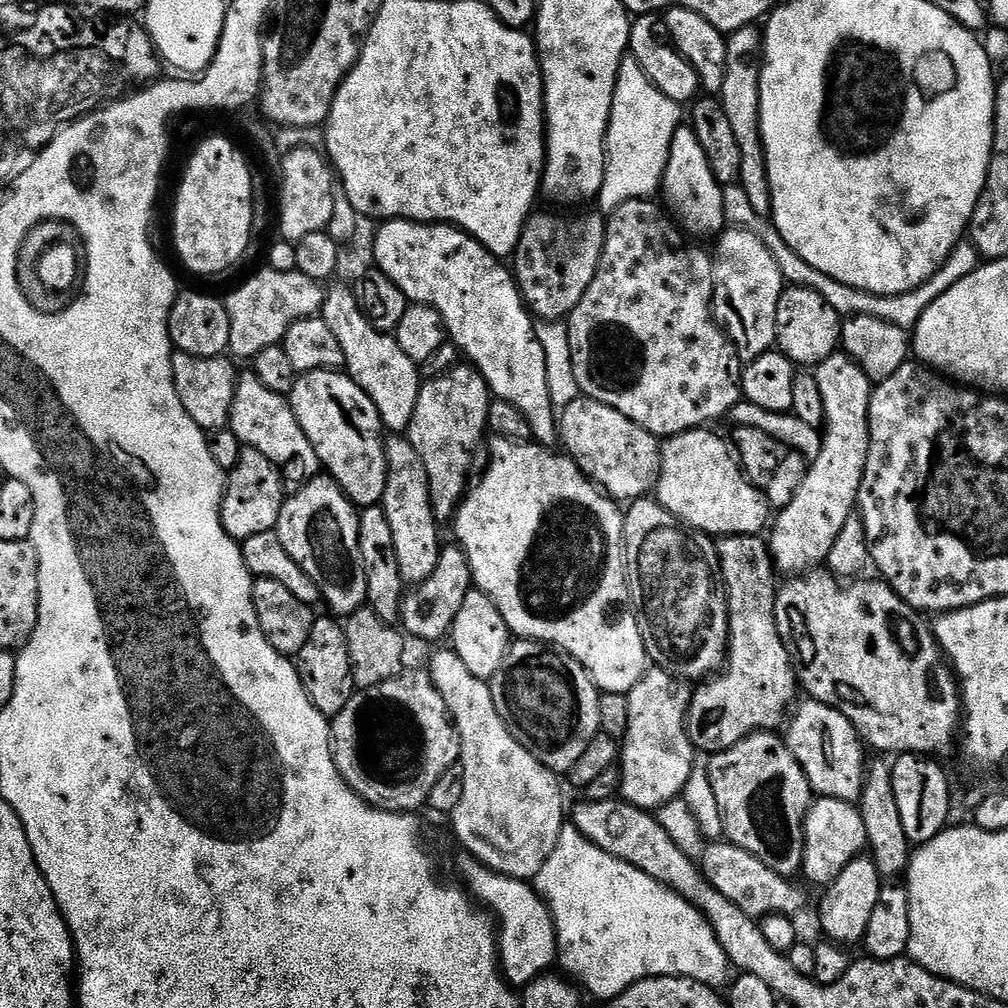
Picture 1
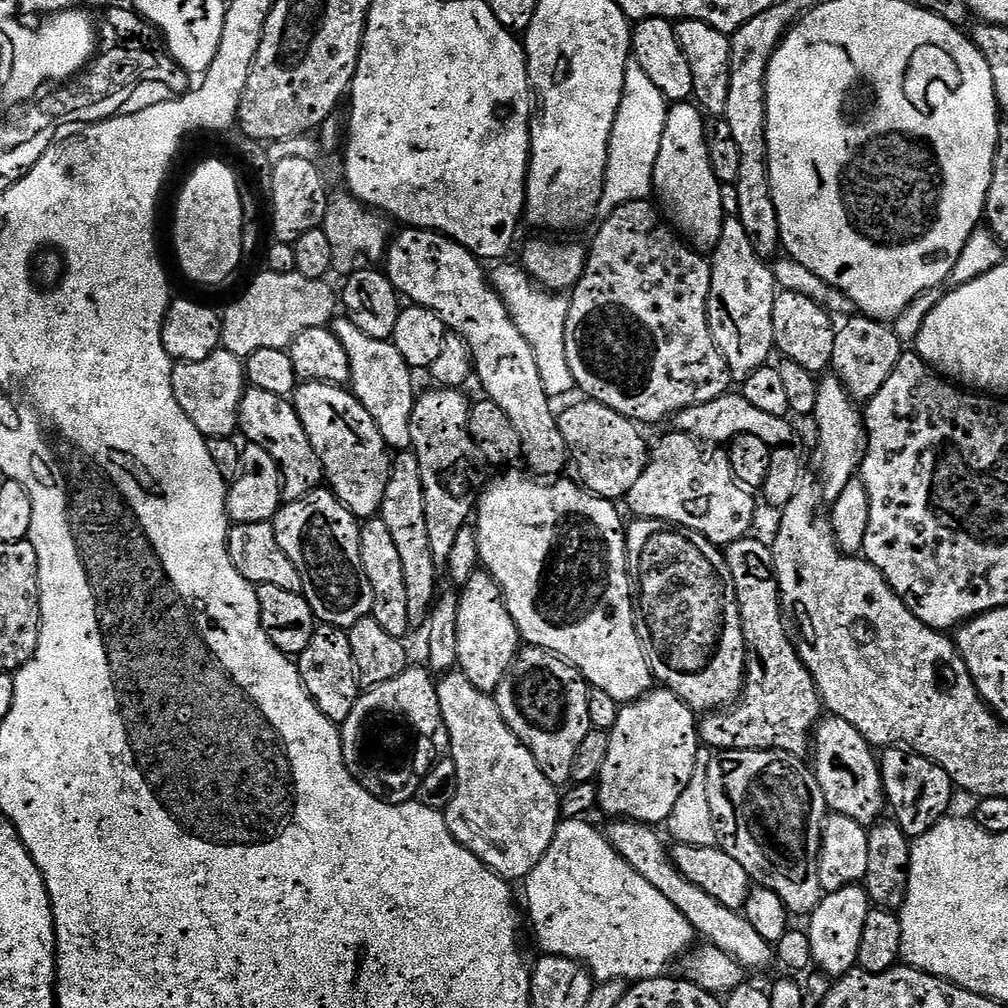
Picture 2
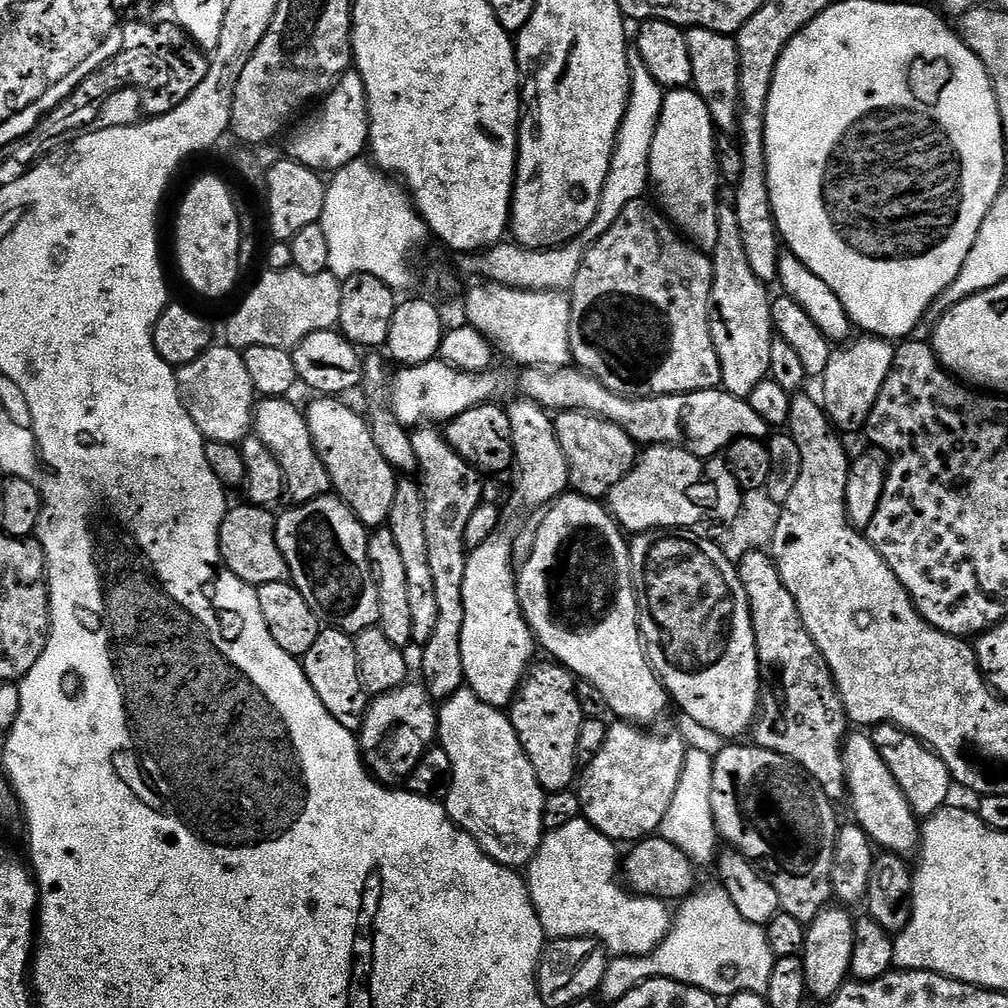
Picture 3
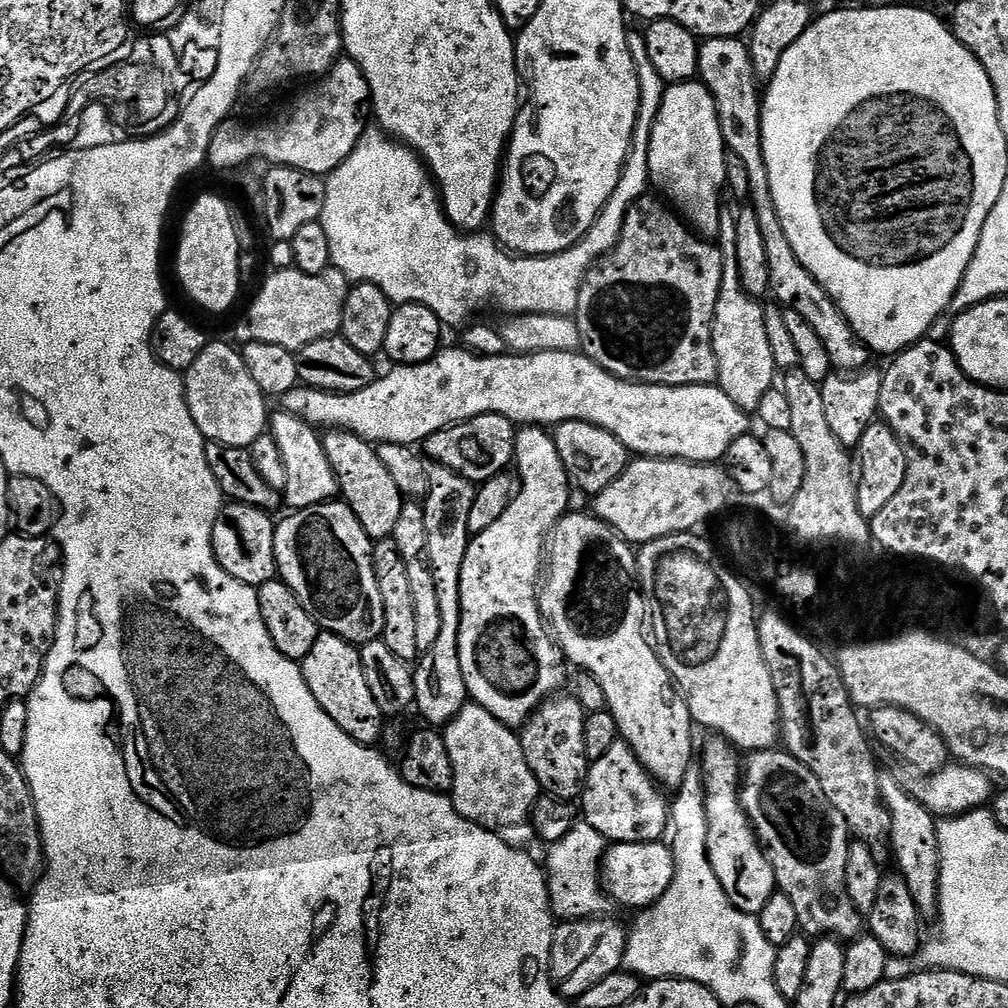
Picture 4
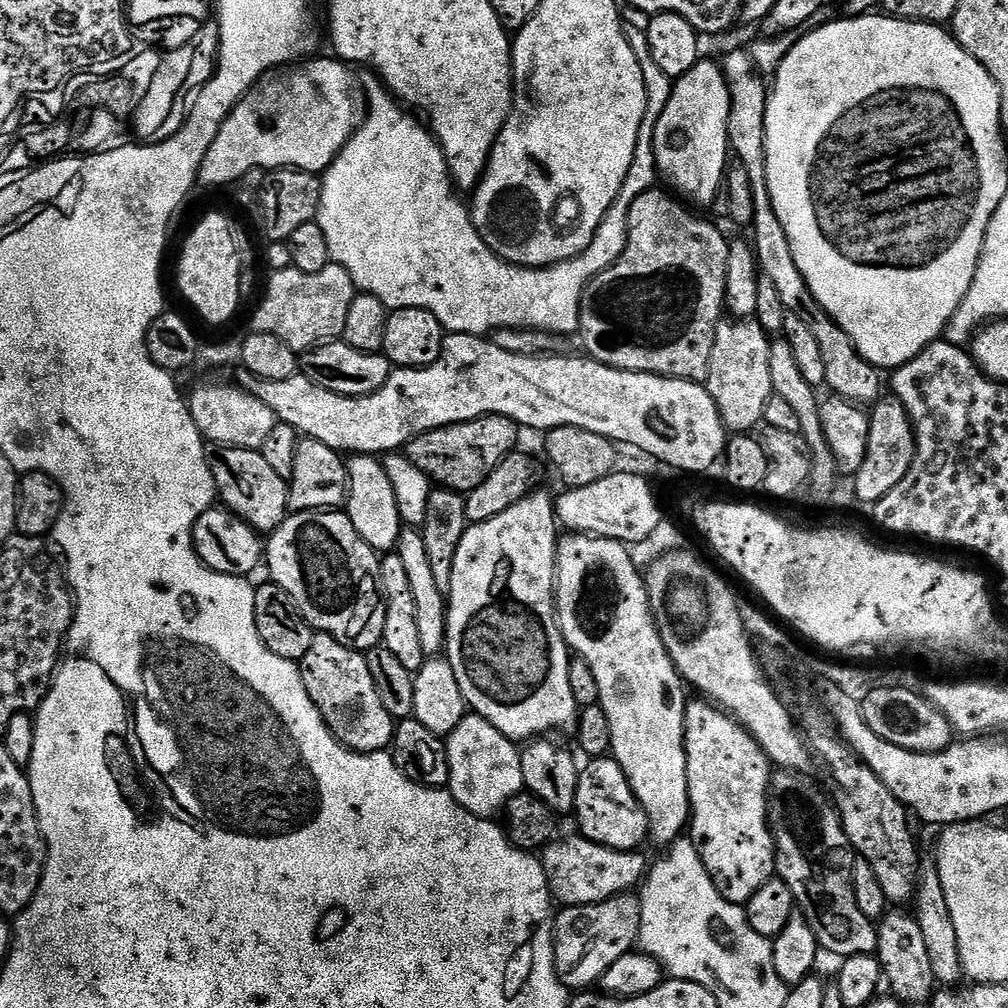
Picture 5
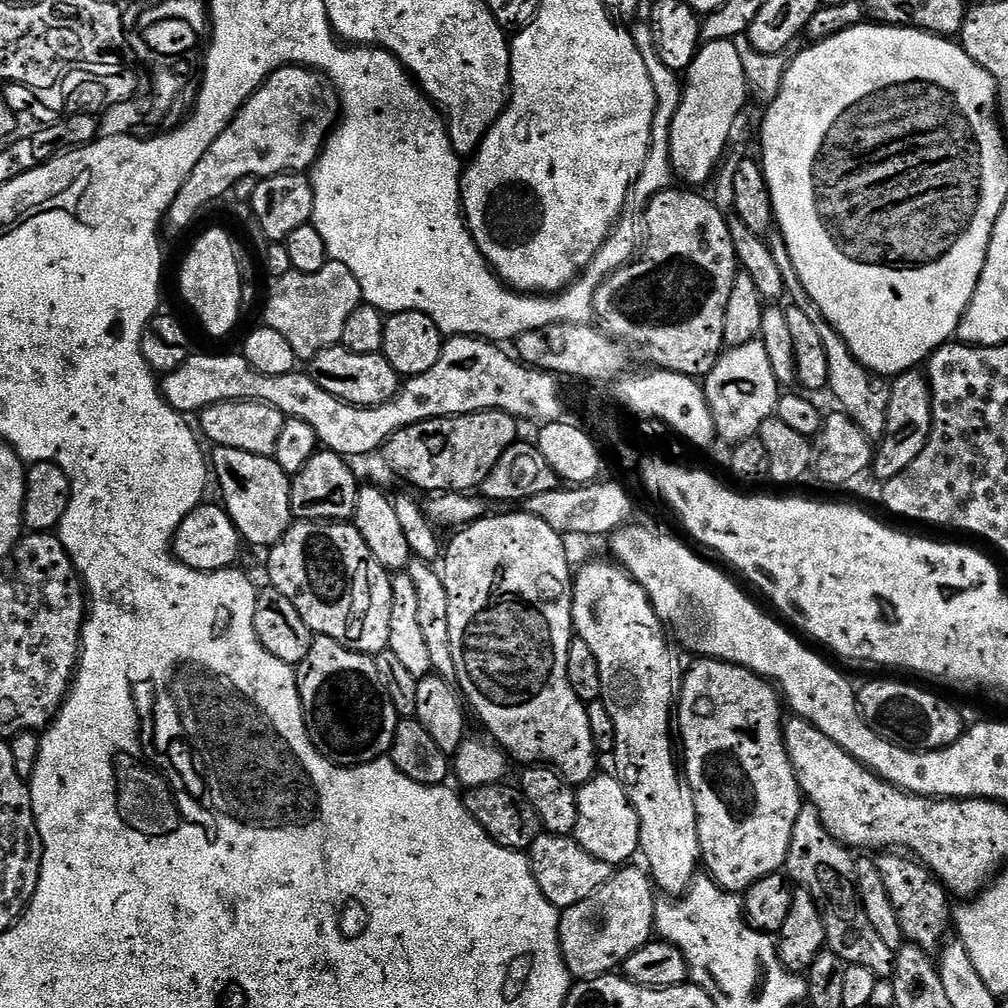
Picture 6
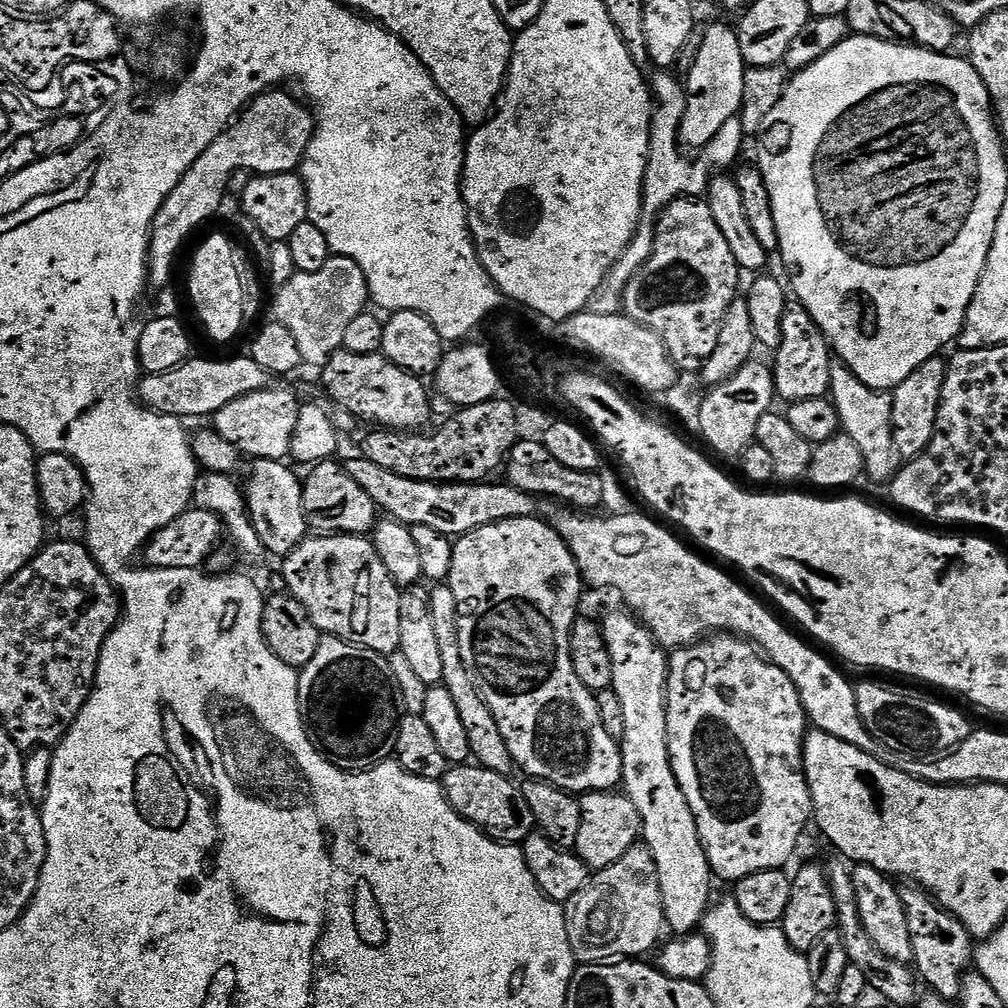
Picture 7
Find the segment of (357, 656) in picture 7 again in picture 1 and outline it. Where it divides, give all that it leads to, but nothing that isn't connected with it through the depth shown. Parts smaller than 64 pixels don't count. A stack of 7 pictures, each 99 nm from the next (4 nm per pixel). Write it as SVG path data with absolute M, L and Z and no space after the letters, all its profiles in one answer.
M321 615L314 622L310 630L310 638L306 638L306 646L302 646L295 666L296 671L300 673L300 681L310 702L314 702L316 709L326 717L335 718L357 691L352 677L352 663L346 646L344 625L331 615Z

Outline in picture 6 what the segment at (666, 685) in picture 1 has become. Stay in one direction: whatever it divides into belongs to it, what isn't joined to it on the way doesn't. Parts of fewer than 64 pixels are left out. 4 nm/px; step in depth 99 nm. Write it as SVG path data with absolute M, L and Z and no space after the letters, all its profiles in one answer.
M597 774L585 784L579 785L578 826L574 838L594 858L613 866L624 866L632 855L640 852L640 819L638 810L628 797L628 790L619 775L603 776Z

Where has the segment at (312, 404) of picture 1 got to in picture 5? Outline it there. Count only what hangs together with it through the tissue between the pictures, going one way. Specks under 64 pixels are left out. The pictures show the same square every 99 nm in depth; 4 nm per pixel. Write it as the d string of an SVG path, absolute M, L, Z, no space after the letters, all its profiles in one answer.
M353 455L348 465L348 502L346 511L354 530L377 554L387 554L400 543L402 521L398 510L398 498L394 494L394 485L386 478L383 463L375 456Z

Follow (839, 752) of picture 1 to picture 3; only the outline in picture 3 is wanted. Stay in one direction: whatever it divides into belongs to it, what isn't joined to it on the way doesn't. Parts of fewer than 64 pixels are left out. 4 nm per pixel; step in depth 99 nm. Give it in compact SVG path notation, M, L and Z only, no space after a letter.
M849 735L843 750L855 823L866 830L877 849L894 856L911 857L911 852L913 855L919 849L922 824L913 814L910 802L906 802L906 794L902 794L898 782L894 782L894 774L890 774L886 762L882 762L882 754L878 754L871 735Z

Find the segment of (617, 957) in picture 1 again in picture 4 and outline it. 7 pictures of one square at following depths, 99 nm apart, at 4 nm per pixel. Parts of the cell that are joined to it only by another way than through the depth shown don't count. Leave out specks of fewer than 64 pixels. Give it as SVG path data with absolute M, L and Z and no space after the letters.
M577 822L557 844L551 845L546 860L546 875L548 877L548 897L552 903L553 913L561 921L590 920L600 918L610 908L610 901L604 895L603 888L598 883L598 865L604 854L606 841L594 826Z

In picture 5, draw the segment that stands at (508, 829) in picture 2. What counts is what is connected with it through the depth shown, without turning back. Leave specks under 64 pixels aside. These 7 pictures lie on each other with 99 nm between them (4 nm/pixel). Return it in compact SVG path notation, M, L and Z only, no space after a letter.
M475 714L465 715L462 722L446 737L450 778L447 791L461 806L475 816L496 818L508 807L510 798L525 791L522 778L521 749L508 740L486 718Z

